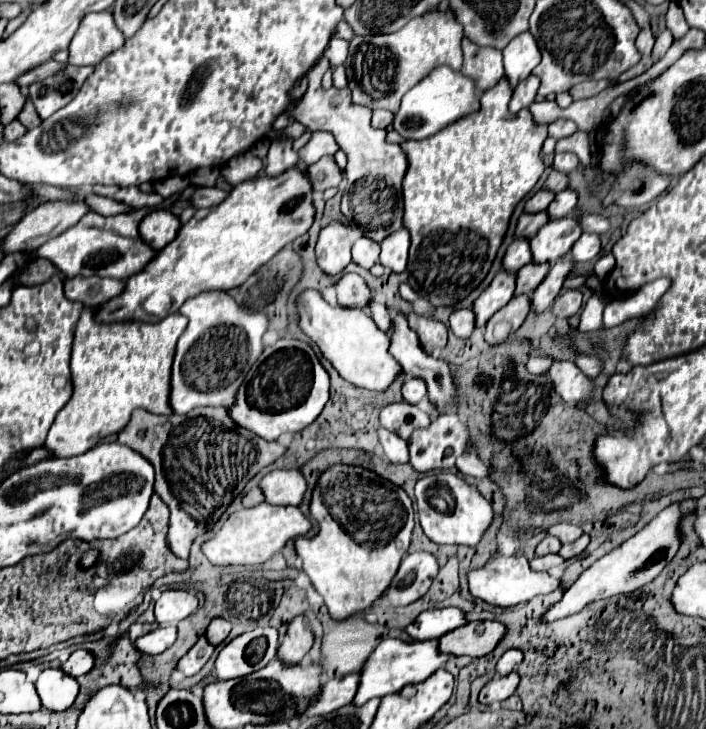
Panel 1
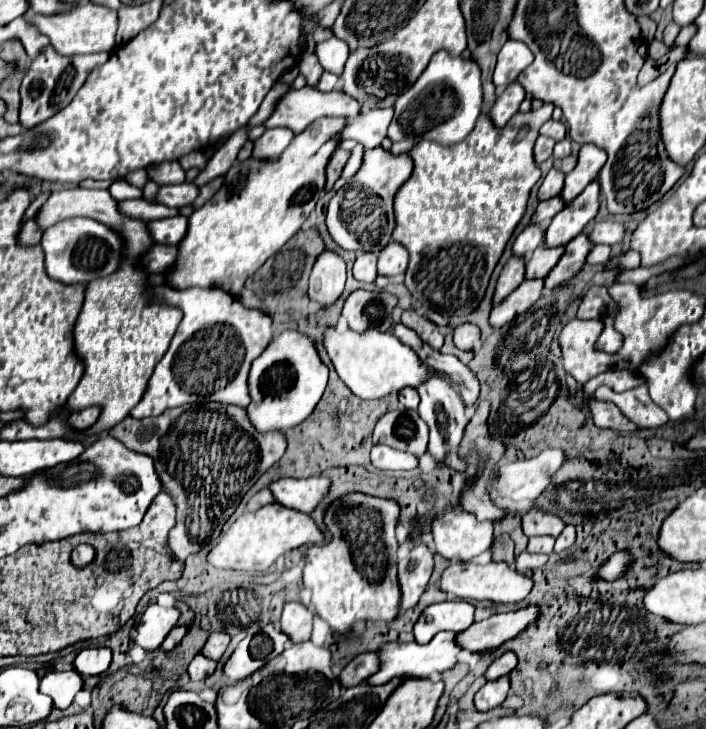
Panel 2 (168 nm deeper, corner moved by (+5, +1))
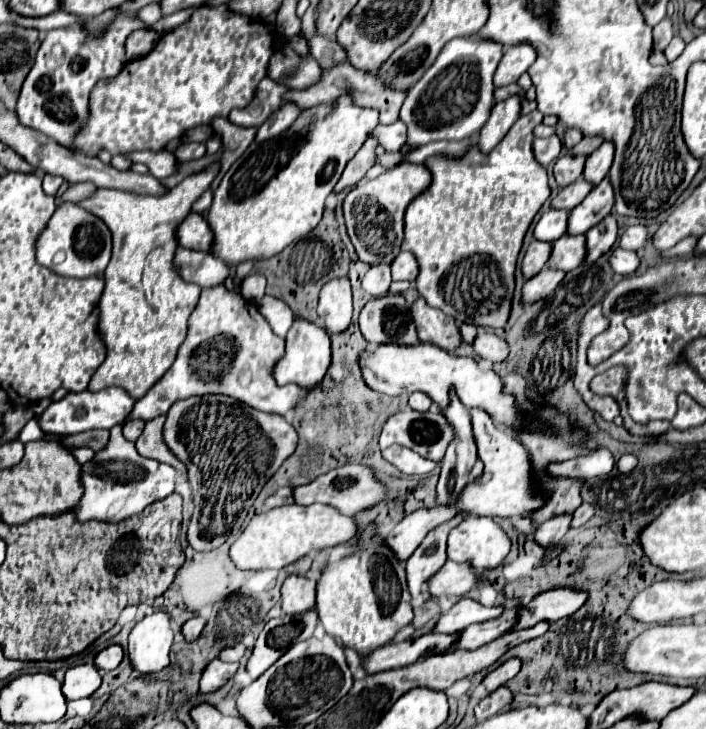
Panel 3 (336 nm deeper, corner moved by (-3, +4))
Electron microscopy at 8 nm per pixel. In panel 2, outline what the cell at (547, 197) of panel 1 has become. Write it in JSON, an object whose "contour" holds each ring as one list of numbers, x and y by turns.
{"contour":[[551,170,547,176,545,176,545,180,541,182,541,186,539,186,539,192,537,192,537,198,539,200,549,200,549,198,553,198,553,196,559,196,559,192,561,192,561,188,563,188,563,174,559,172,559,170]]}

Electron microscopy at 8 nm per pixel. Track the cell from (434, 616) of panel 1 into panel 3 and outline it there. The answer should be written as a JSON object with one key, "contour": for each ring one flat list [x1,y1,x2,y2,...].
{"contour":[[461,599,455,603,447,613,441,615,435,631,437,633,457,633,473,623,483,623,489,619,495,619,503,613,503,607,483,607,481,603,473,599]]}

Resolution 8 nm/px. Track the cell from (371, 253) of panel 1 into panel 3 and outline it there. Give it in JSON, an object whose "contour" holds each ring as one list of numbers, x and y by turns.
{"contour":[[373,265,367,271,367,275,363,277,363,289,371,297,381,297,381,295,389,293,389,285,391,285,389,265]]}

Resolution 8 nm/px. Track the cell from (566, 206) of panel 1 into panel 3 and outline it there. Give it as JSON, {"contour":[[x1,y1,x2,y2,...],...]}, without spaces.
{"contour":[[605,141,599,149,595,149,595,151,589,155,589,159,587,159,587,163,585,163,583,177,585,177,589,183,593,183,593,185,601,183,603,177,609,173,609,167,611,167,611,163,613,163,613,153,615,153,613,143,611,143,611,141]]}

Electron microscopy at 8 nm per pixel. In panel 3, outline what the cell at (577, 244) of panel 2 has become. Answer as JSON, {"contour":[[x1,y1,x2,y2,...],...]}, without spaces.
{"contour":[[607,215,597,227,593,227,587,235,587,263,597,261,603,253,607,253,617,241,617,221,613,215]]}

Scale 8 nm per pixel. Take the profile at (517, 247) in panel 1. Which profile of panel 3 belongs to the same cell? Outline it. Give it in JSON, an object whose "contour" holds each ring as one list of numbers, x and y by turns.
{"contour":[[561,209,545,211,535,227,535,239,541,239,541,241,559,239,561,235,567,233,567,219,569,219,567,211,561,211]]}

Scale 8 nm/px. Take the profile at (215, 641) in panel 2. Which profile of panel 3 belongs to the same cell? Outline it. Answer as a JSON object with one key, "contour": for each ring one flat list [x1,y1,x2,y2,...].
{"contour":[[237,643,235,647,223,649,219,657,221,657,221,661,239,661,243,655,245,655,245,645,243,643]]}

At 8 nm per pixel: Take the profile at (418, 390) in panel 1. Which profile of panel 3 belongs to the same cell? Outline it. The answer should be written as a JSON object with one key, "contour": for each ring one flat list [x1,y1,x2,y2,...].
{"contour":[[413,393,413,395,409,397,409,405,411,405,411,409,417,409,417,411,429,411,433,403,429,401,427,395,423,395,423,393]]}

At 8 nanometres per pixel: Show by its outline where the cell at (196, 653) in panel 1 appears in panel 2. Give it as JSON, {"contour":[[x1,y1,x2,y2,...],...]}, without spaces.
{"contour":[[197,654,191,660,191,664,189,664,189,676,191,676,191,680,203,680,213,670,215,670,215,660,211,660,211,658,203,656,203,654]]}

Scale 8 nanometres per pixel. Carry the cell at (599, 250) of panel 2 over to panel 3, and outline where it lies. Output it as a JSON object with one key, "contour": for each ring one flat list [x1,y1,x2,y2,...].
{"contour":[[613,249,611,253,611,259,609,259,611,267,615,273,619,275,629,275,629,273,635,273,637,267,639,267,639,257,635,251,627,251,627,249]]}

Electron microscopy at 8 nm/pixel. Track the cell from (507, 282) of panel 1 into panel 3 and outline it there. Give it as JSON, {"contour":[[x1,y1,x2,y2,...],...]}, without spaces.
{"contour":[[533,241,525,253,525,259,523,259,523,265,521,265,521,271,525,275,525,279,531,279,533,275,537,275,549,261,549,255,551,255,551,249,553,245,547,243,547,241]]}

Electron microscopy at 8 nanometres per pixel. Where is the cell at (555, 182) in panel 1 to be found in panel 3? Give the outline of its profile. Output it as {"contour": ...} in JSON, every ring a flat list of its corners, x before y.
{"contour":[[583,137,583,141,581,141,577,147,573,147,573,153,585,153,585,155,589,155,589,153,593,153,601,143,603,143,601,137]]}

